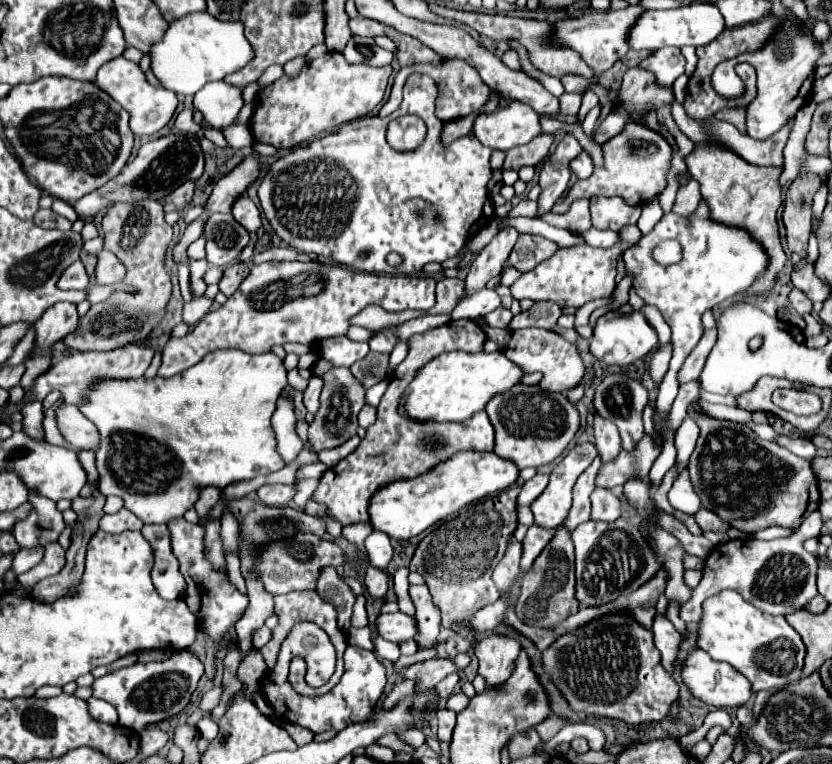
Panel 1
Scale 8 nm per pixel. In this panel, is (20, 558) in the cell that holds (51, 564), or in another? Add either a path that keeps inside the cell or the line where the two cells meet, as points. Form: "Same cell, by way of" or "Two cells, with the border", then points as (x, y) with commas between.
Two cells, with the border (17, 576), (21, 573), (26, 573), (43, 560), (45, 546)

